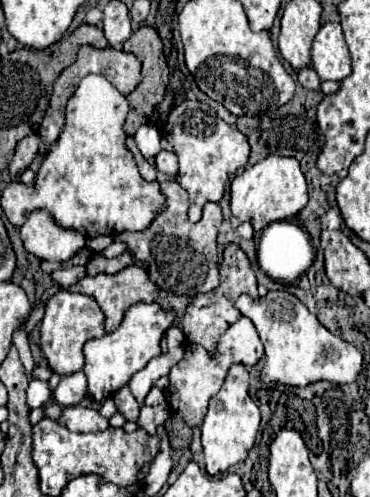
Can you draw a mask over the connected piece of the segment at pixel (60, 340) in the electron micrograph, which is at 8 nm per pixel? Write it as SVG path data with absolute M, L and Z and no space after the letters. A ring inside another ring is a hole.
M59 291L45 305L45 317L41 321L41 351L49 363L49 367L59 375L71 375L83 369L83 343L95 337L103 337L103 313L93 297L81 293Z

